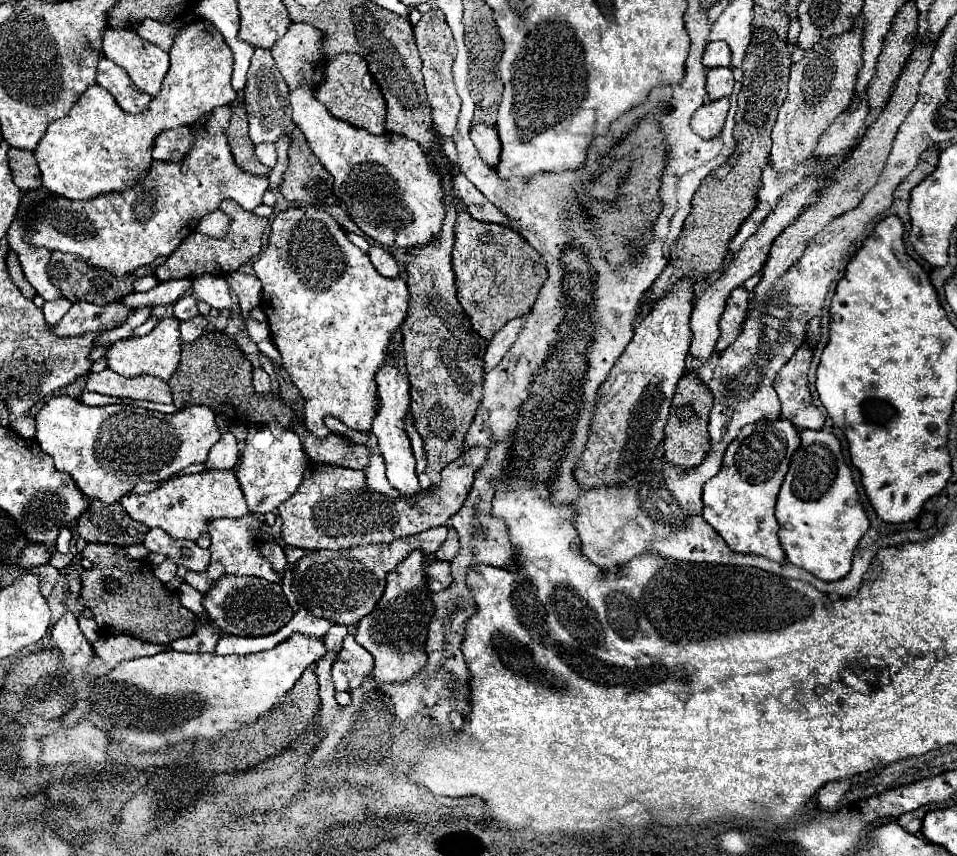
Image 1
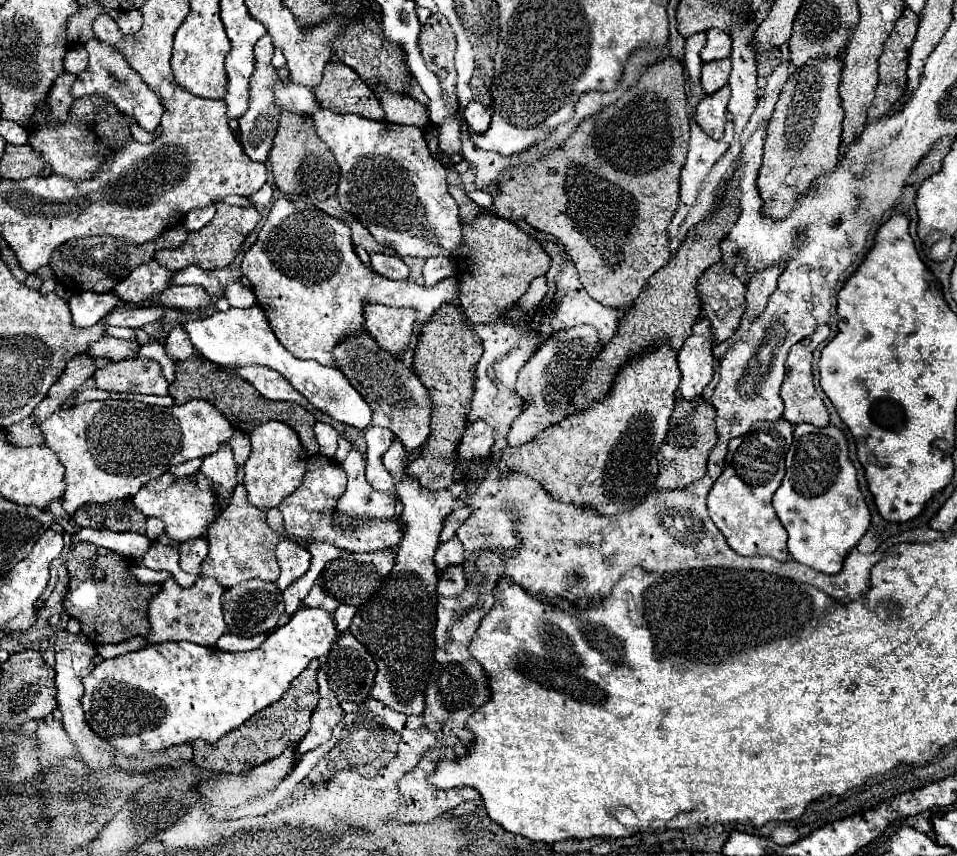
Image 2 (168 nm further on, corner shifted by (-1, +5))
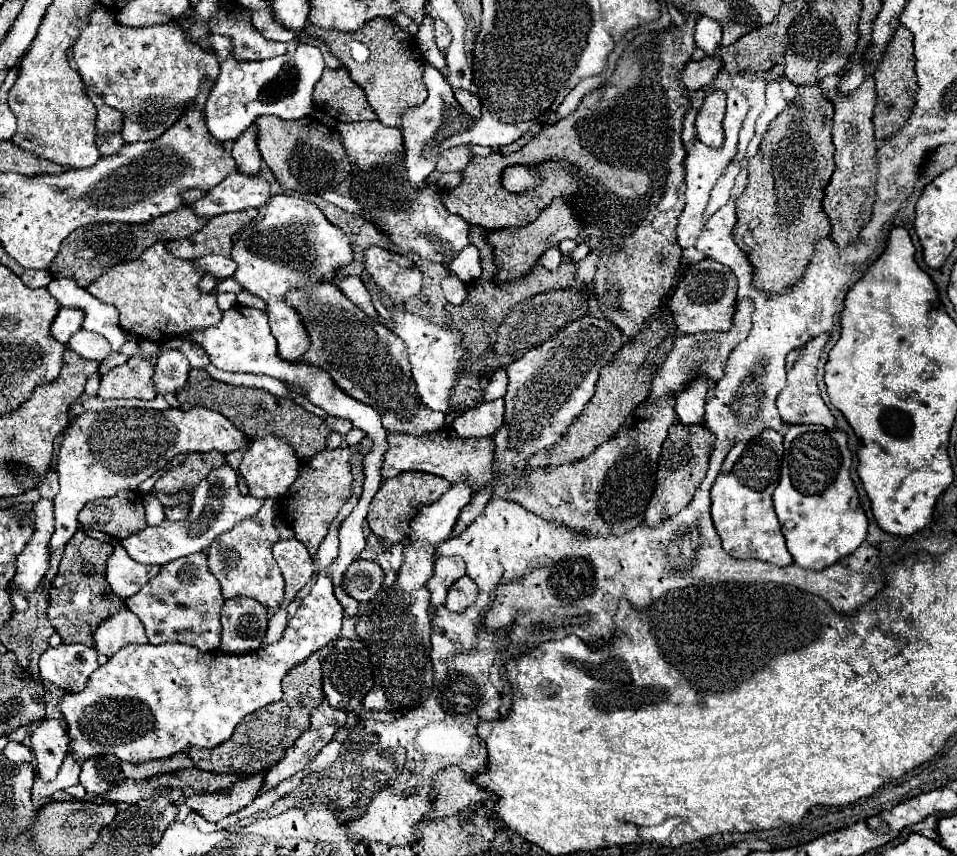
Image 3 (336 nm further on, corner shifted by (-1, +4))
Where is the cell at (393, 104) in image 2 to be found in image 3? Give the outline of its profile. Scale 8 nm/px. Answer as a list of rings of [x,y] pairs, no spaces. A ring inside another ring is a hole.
[[[374,18],[366,22],[358,32],[342,34],[338,30],[320,30],[310,24],[304,28],[308,34],[314,34],[328,42],[332,52],[348,68],[352,80],[364,88],[370,106],[378,114],[378,120],[384,126],[400,128],[400,114],[412,106],[420,106],[426,100],[426,86],[422,82],[422,64],[412,58],[406,46],[394,40],[394,28],[388,18]]]

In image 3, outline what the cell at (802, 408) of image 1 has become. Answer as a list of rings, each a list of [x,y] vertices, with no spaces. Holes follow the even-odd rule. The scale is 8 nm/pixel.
[[[822,334],[820,338],[812,338],[812,342],[792,350],[786,356],[786,372],[788,372],[788,382],[786,388],[778,394],[776,406],[780,410],[780,416],[786,424],[822,424],[826,428],[834,428],[834,416],[824,404],[818,384],[816,384],[816,362],[820,358],[820,352],[824,344],[828,342],[828,334]]]

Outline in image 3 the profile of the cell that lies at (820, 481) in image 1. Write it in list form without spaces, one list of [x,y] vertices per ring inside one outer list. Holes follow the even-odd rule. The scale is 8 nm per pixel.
[[[818,424],[790,426],[784,436],[784,462],[780,484],[774,490],[774,510],[786,536],[794,564],[822,570],[850,556],[866,538],[868,518],[850,476],[852,454],[842,430],[826,430]]]

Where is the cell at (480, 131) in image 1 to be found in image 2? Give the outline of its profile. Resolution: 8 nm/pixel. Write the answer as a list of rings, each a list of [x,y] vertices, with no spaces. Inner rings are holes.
[[[470,101],[464,109],[464,117],[466,117],[466,123],[468,127],[474,131],[474,133],[482,133],[484,129],[488,129],[490,125],[490,115],[492,111],[486,109],[482,103],[478,101]]]

